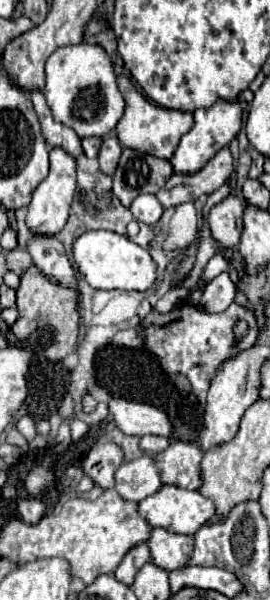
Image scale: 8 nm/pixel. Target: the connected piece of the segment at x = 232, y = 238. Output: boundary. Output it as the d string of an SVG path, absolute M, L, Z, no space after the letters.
M229 194L223 202L211 208L209 228L213 238L223 248L237 248L243 232L243 206L245 202L235 194Z

